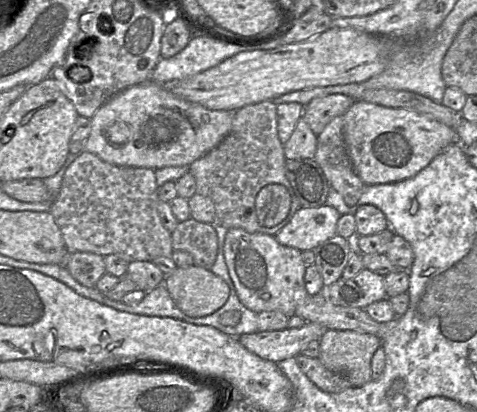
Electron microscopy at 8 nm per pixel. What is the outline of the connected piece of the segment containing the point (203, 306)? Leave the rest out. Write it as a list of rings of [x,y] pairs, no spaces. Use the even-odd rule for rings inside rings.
[[[192,265],[177,267],[164,283],[177,307],[191,317],[203,317],[220,309],[228,300],[228,284],[210,269]]]

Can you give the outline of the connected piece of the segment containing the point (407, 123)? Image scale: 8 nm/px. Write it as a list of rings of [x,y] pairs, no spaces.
[[[355,101],[344,114],[343,137],[353,168],[366,185],[411,178],[449,145],[459,143],[454,128],[432,117],[365,101]]]

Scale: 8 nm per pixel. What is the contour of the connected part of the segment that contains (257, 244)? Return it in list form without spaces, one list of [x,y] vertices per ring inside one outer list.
[[[229,228],[225,235],[224,258],[241,303],[256,313],[281,311],[294,315],[296,307],[309,297],[304,281],[307,266],[301,252],[280,244],[274,235]]]

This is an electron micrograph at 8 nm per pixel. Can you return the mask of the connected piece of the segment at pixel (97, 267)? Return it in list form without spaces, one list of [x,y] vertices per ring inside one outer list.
[[[67,252],[66,261],[59,265],[65,266],[76,281],[87,287],[95,287],[97,281],[106,273],[104,257],[91,252],[75,252],[69,256]]]

